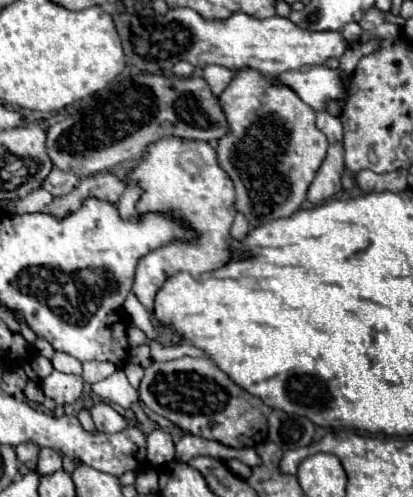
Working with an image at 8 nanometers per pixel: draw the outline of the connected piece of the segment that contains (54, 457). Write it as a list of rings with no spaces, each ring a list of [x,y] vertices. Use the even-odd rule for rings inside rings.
[[[42,447],[40,449],[40,459],[38,459],[38,467],[36,471],[40,475],[48,475],[50,471],[58,471],[62,469],[62,457],[56,449],[48,449],[48,447]]]

